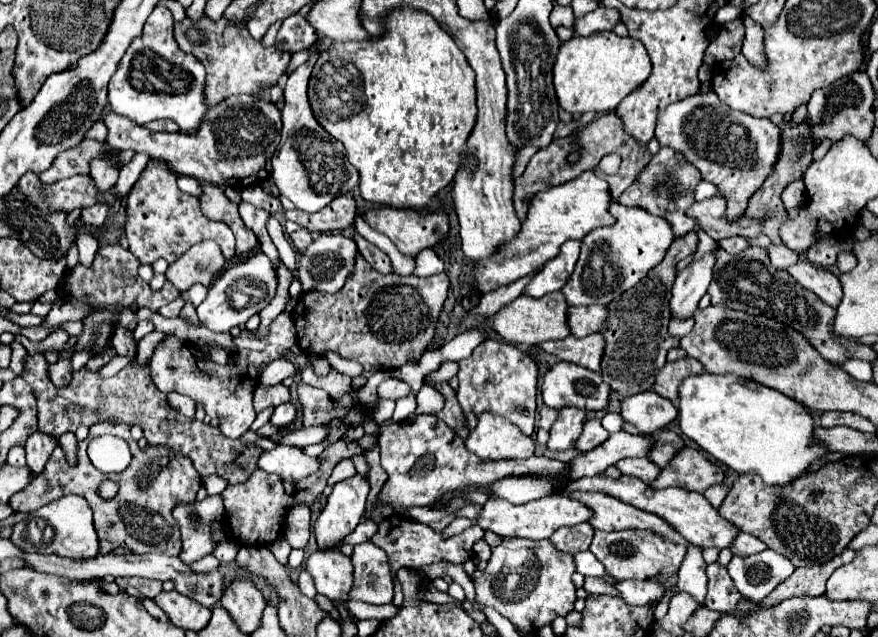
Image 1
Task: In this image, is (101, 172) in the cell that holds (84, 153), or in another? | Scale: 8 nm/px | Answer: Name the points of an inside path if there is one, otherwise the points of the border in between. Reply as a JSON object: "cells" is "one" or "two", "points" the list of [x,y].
{"cells":"two","points":[[89,175],[91,162],[94,159],[98,158],[107,158],[107,160],[109,160],[109,162],[111,162],[113,166],[116,166],[120,169]]}

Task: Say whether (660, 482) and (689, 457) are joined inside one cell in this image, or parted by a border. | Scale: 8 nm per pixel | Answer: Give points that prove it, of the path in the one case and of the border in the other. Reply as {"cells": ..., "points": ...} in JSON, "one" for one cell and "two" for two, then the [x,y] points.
{"cells":"one","points":[[679,476]]}

